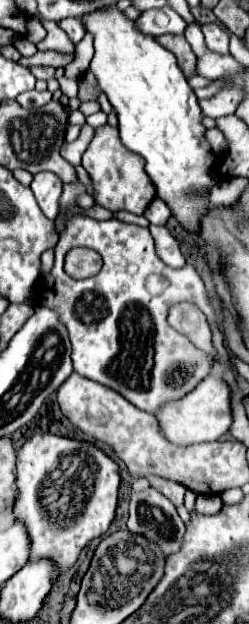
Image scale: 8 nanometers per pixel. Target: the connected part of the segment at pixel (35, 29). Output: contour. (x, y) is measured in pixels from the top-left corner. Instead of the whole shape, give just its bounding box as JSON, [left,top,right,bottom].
[26,18,46,44]

